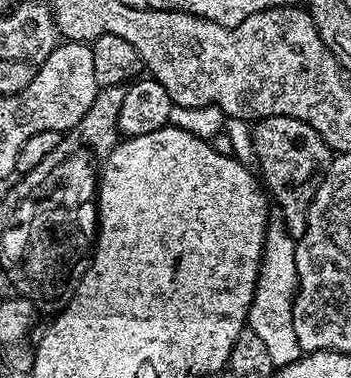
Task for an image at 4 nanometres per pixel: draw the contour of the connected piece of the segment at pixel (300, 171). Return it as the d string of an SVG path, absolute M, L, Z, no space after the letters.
M266 116L253 125L251 136L261 183L272 197L273 203L274 200L278 203L277 211L290 235L300 237L306 229L306 212L312 198L324 174L330 169L331 150L324 138L320 138L320 134L316 134L316 130L312 130L312 126L300 118Z

